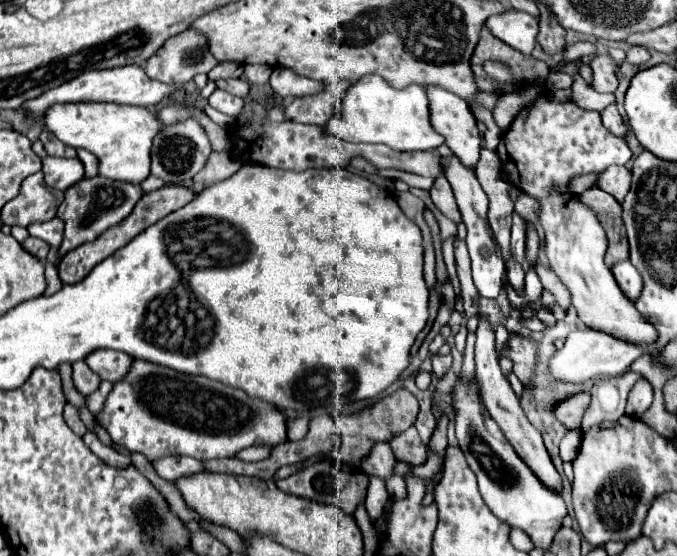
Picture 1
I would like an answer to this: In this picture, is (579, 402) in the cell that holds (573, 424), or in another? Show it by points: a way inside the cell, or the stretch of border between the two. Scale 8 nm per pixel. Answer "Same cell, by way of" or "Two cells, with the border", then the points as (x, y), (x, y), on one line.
Same cell, by way of (576, 413)

